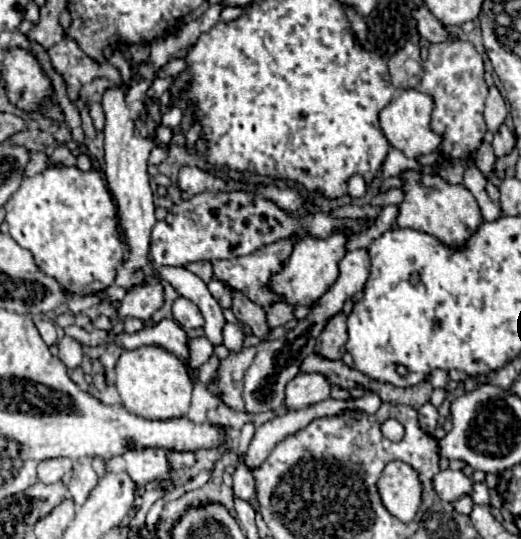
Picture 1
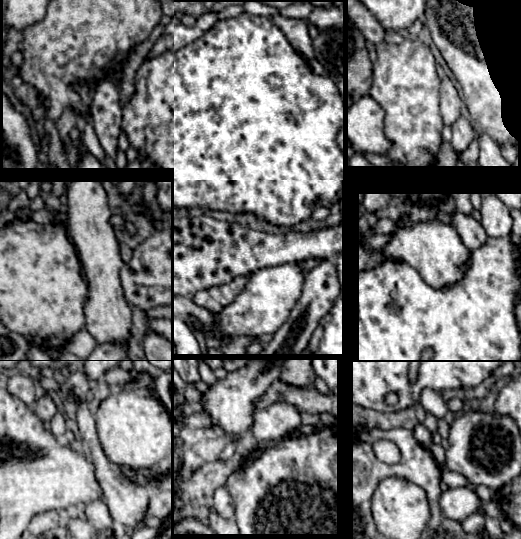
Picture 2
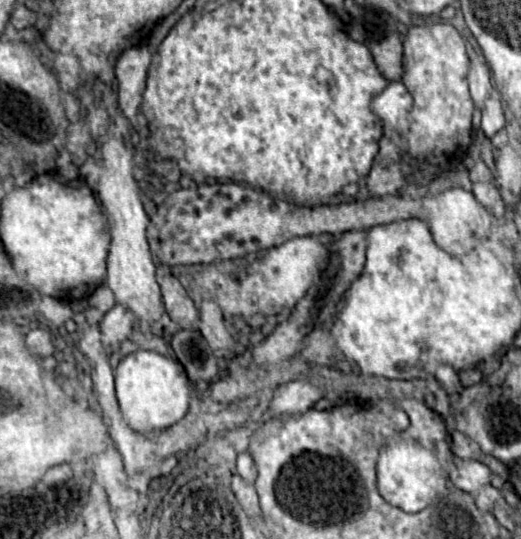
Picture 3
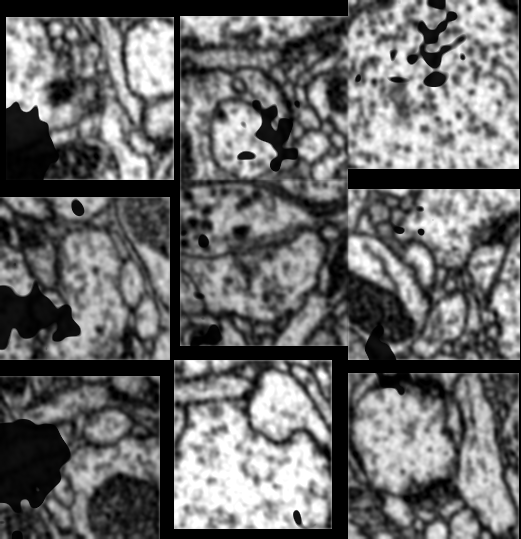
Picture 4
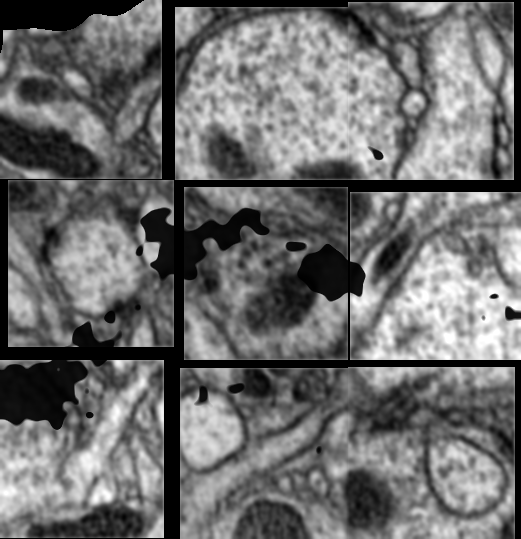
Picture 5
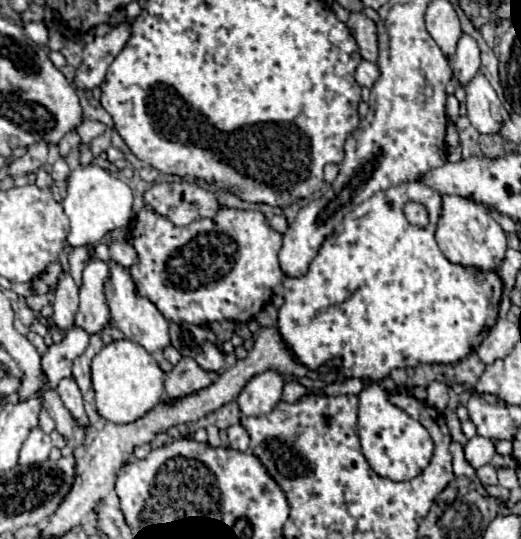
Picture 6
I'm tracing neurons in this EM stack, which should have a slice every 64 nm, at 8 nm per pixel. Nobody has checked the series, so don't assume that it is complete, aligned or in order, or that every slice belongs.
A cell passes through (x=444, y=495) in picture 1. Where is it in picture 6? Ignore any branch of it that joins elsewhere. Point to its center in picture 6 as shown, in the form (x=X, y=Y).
(x=479, y=451)

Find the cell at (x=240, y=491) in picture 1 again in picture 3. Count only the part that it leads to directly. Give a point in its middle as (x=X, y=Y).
(x=246, y=467)

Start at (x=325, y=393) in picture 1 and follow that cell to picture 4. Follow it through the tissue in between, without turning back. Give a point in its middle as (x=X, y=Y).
(x=107, y=427)

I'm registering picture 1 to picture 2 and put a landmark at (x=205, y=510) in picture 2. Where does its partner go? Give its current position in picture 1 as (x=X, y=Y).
(x=222, y=480)

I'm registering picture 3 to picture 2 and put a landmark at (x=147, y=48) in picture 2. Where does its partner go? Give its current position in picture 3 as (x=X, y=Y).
(x=174, y=20)

